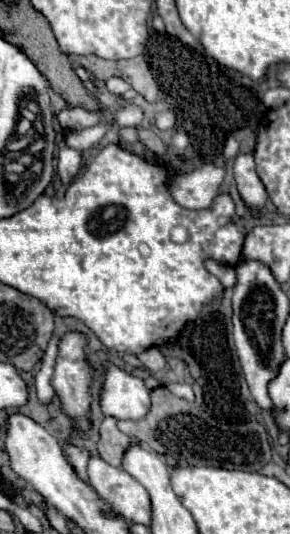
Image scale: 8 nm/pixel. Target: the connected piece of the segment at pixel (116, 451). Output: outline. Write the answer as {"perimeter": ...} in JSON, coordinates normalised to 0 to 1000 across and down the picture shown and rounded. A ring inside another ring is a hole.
{"perimeter":[[[362,779],[348,798],[341,798],[341,828],[334,828],[334,846],[341,854],[376,865],[383,873],[410,873],[417,869],[417,854],[424,846],[459,831],[452,820],[438,820],[403,798],[397,798],[397,783]]]}

